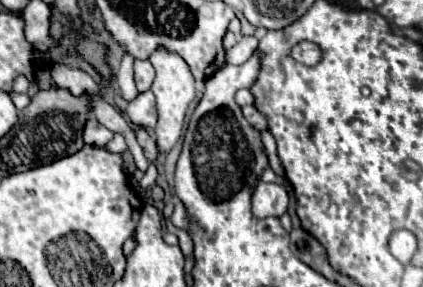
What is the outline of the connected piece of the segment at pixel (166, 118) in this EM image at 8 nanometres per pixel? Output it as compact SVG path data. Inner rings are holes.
M156 50L150 56L150 62L156 70L156 78L154 78L154 84L150 90L154 92L156 102L158 102L158 124L154 128L154 138L156 138L156 146L160 152L170 152L170 148L176 144L176 140L182 134L186 108L194 100L194 94L196 94L194 78L192 78L186 62L182 62L182 58L178 58L178 54L170 54L168 50Z

